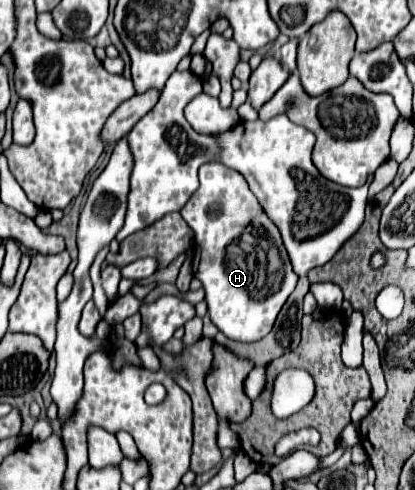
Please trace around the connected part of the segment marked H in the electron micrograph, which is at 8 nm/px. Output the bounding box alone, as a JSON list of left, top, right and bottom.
[181,164,299,342]

